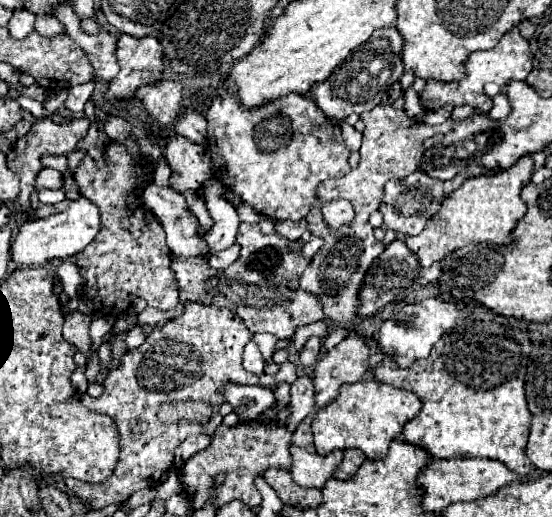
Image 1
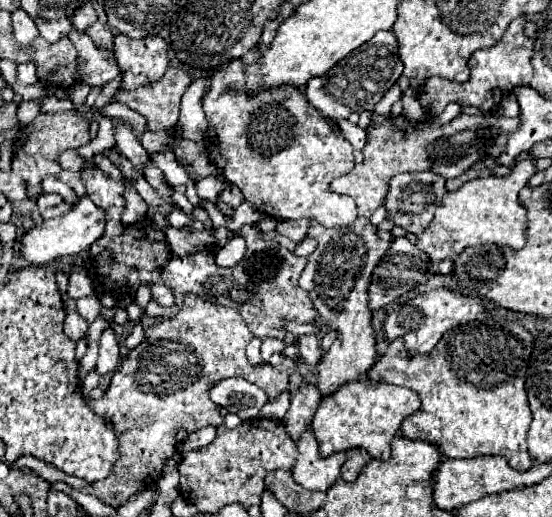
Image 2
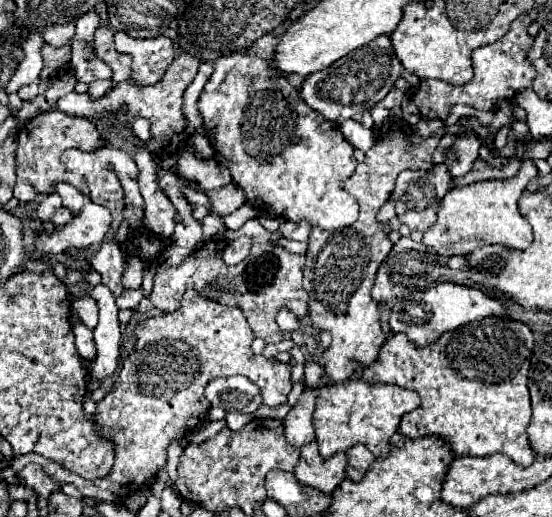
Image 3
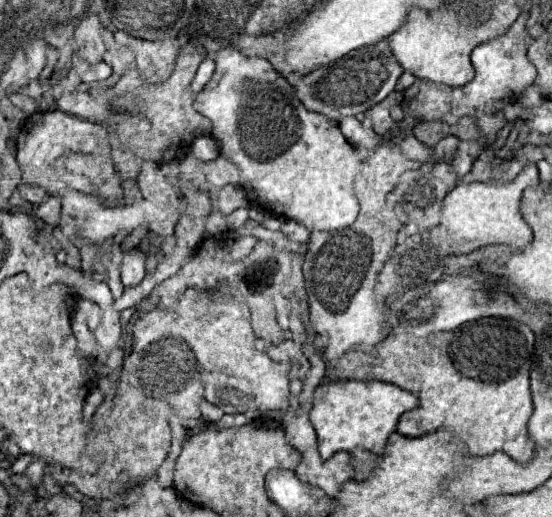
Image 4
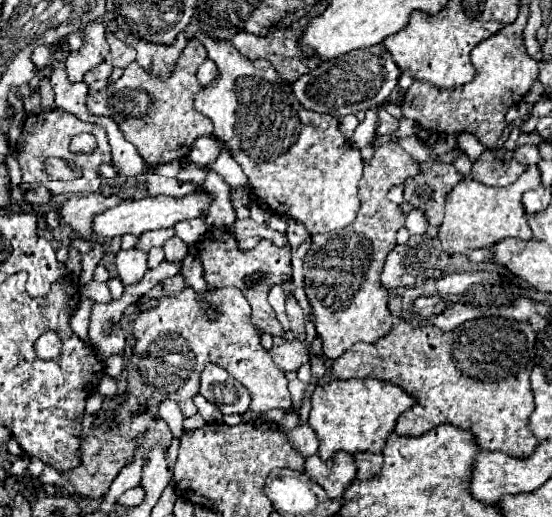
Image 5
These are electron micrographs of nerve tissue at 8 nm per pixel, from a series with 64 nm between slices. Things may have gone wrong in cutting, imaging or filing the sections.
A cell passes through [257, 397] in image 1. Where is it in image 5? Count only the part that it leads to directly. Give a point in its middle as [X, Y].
[219, 387]

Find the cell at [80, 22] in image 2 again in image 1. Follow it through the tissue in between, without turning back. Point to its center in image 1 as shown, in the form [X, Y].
[83, 4]

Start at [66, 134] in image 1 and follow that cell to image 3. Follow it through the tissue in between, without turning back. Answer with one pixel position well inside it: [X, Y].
[41, 141]

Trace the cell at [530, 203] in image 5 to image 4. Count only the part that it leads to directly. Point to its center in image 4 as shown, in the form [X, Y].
[534, 195]

